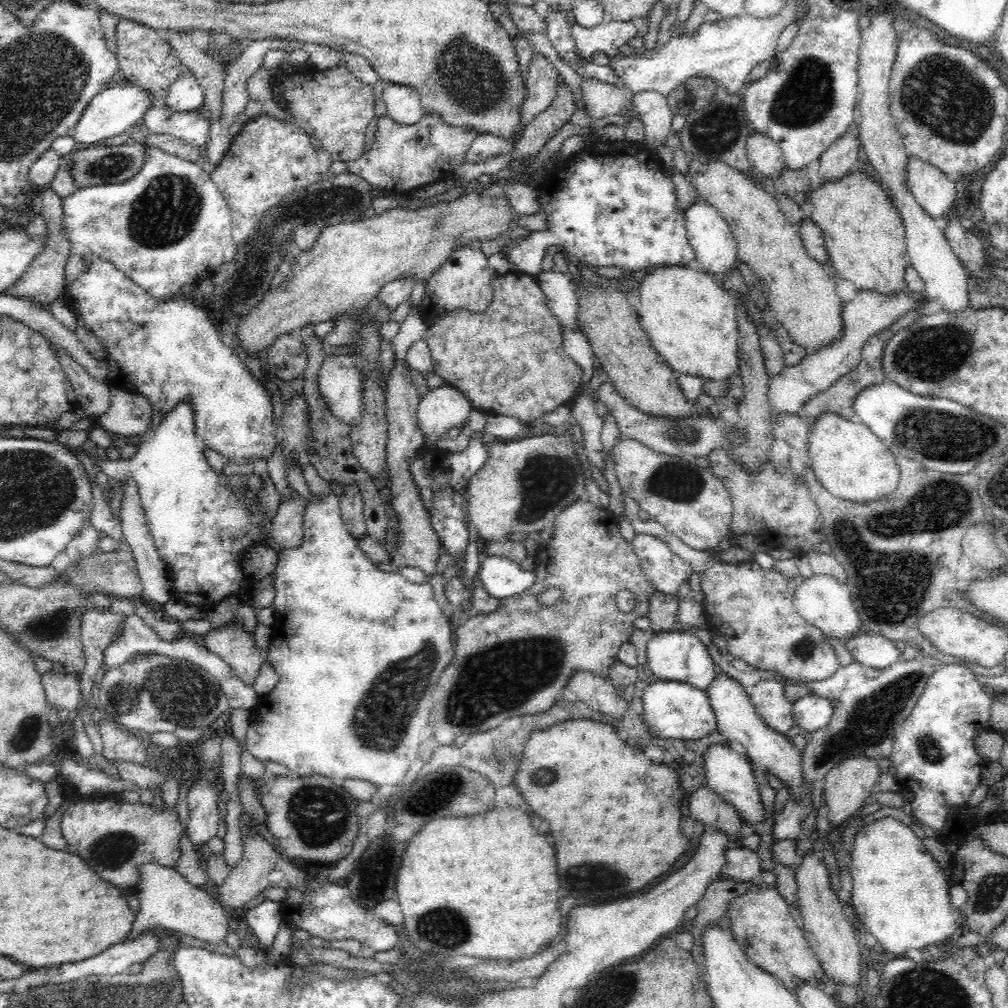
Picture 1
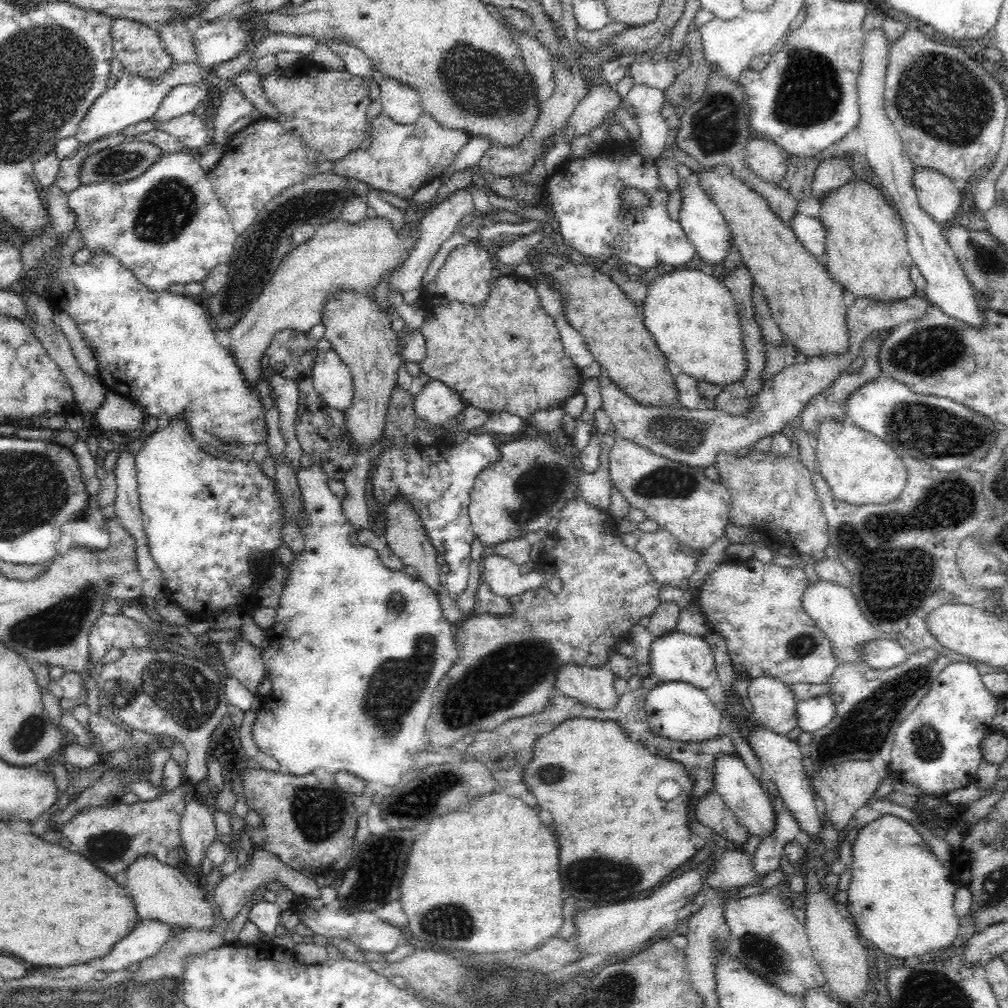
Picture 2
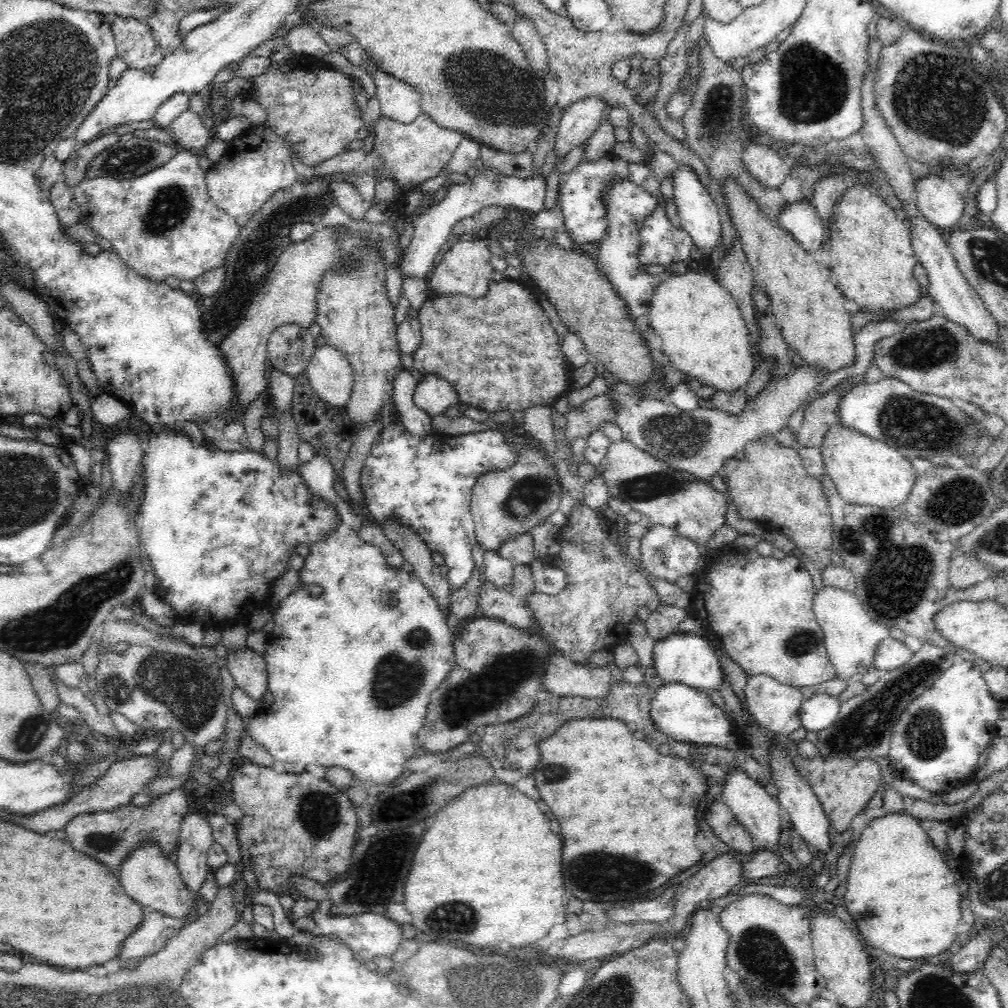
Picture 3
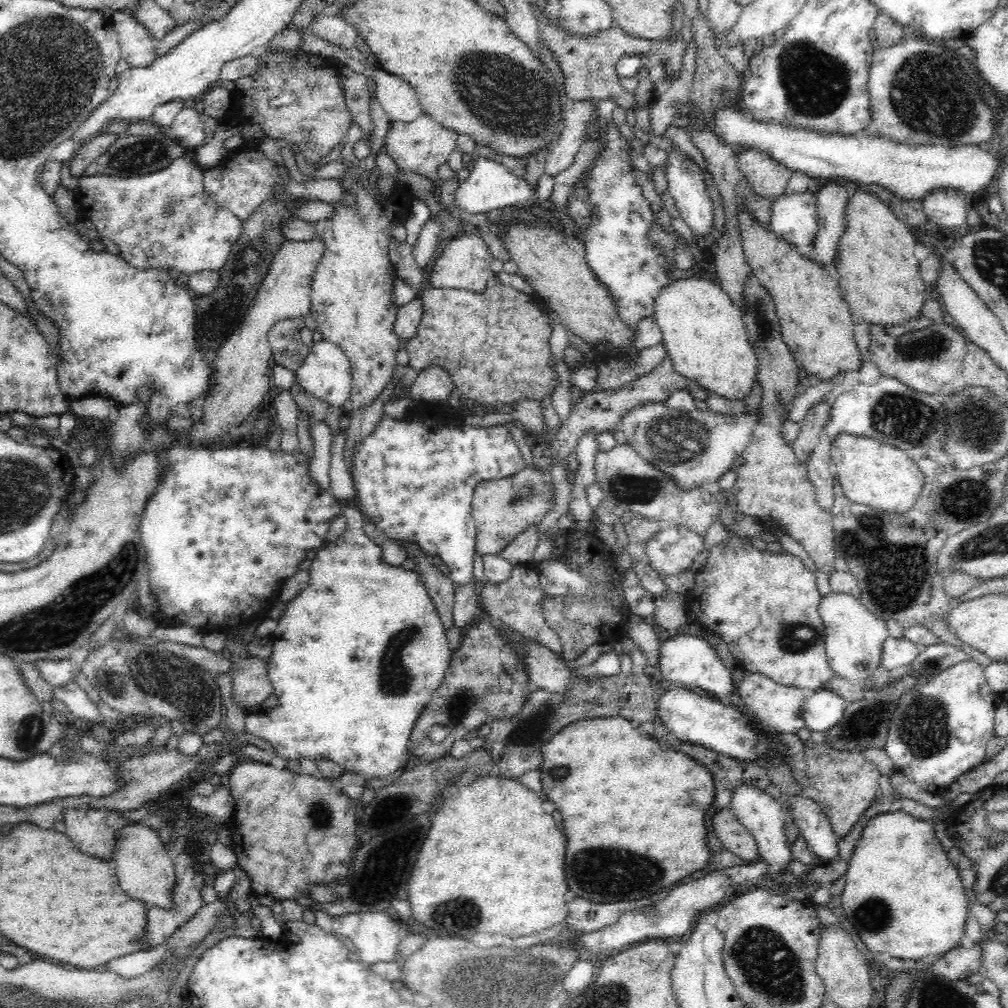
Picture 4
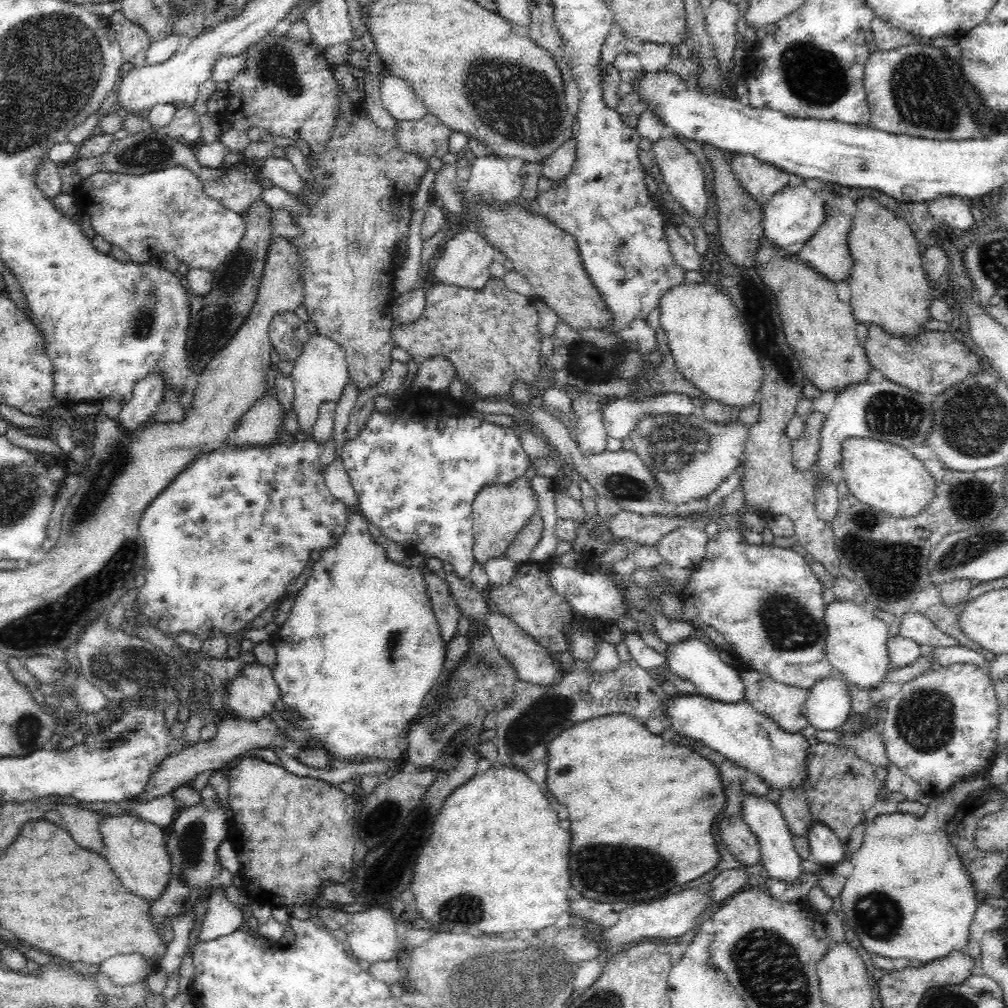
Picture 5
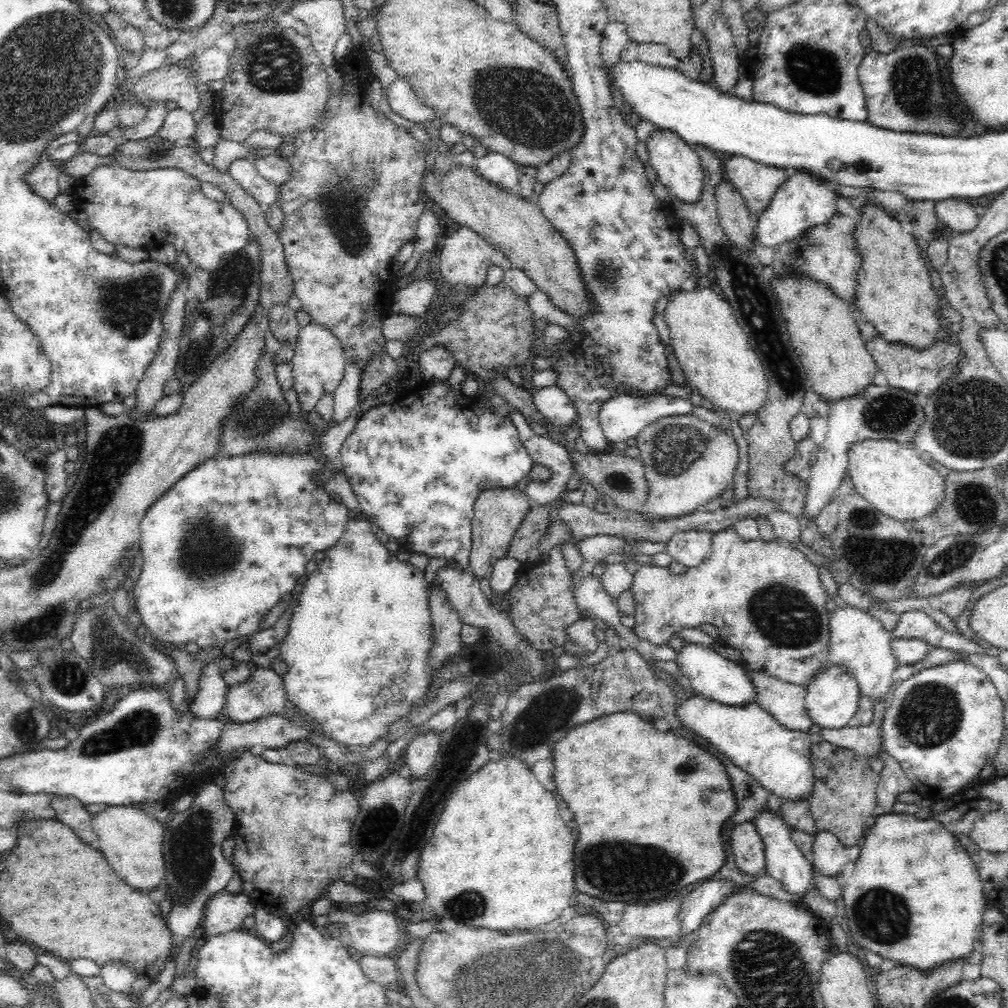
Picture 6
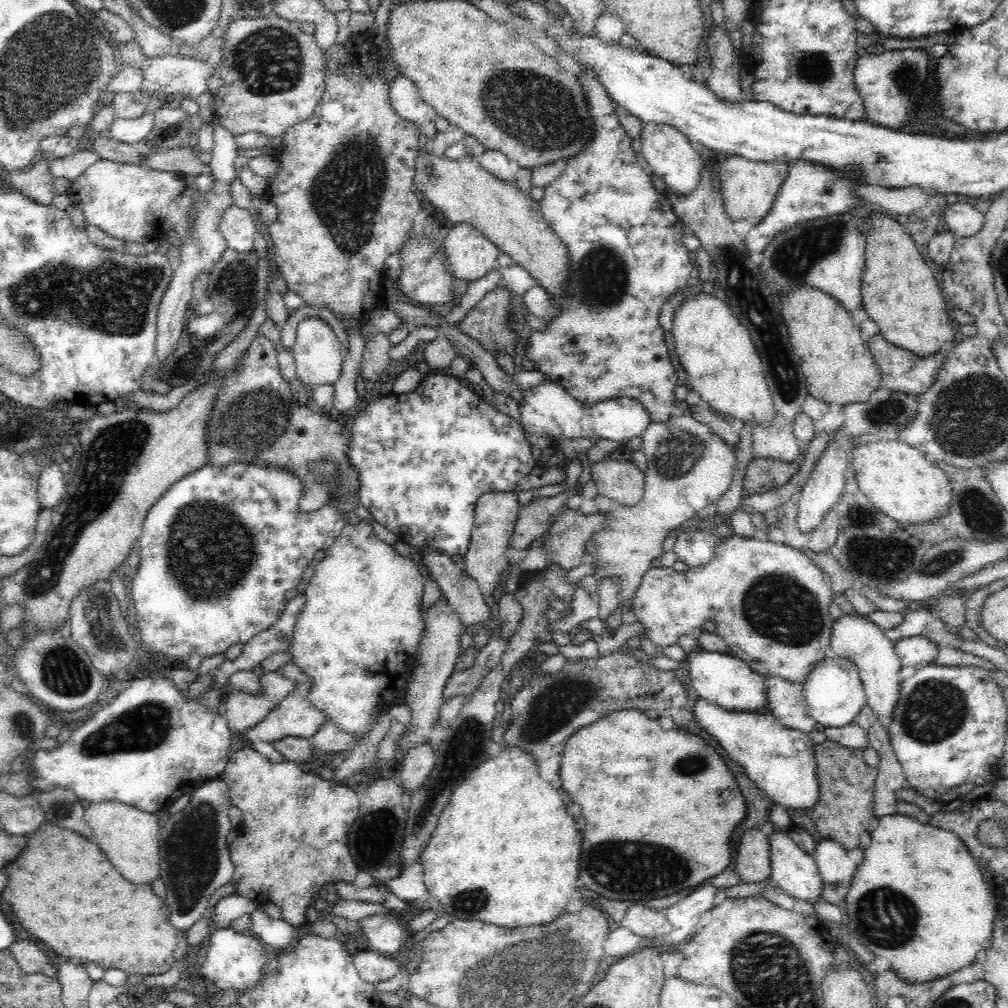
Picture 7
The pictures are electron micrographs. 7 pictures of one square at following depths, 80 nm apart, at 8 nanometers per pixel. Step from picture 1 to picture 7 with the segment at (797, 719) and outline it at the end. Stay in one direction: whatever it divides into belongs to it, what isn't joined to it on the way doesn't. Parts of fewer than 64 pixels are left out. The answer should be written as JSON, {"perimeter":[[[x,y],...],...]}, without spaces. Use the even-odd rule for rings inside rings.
{"perimeter":[[[831,654],[812,668],[802,685],[807,713],[825,728],[842,728],[847,724],[854,723],[860,708],[867,704],[856,666],[848,660],[834,658]]]}

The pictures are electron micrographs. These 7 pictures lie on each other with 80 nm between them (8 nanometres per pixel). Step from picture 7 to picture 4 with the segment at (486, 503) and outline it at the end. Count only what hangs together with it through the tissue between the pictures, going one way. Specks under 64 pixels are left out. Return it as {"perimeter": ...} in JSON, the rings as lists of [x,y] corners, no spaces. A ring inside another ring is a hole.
{"perimeter":[[[524,463],[524,468],[515,475],[506,476],[503,479],[484,480],[476,484],[471,502],[471,516],[476,524],[476,548],[478,555],[497,555],[508,544],[511,544],[520,532],[535,526],[543,516],[554,506],[555,491],[551,484],[548,470],[538,468],[535,464]]]}

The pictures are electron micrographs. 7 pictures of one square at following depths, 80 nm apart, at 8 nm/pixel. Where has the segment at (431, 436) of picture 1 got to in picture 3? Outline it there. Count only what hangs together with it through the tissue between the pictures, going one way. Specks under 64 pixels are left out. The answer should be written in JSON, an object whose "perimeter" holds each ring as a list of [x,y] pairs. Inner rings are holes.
{"perimeter":[[[425,375],[417,383],[413,402],[430,418],[445,415],[451,407],[460,404],[459,396],[454,388],[446,380],[436,375]]]}

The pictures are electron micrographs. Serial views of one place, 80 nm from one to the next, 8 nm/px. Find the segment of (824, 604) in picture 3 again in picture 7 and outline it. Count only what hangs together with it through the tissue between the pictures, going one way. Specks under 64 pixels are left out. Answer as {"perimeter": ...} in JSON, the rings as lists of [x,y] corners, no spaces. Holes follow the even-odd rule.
{"perimeter":[[[843,613],[833,622],[829,646],[830,654],[834,658],[848,660],[856,666],[866,695],[867,705],[887,728],[894,706],[898,702],[898,692],[900,692],[898,672],[902,665],[900,658],[896,655],[894,642],[866,615]]]}

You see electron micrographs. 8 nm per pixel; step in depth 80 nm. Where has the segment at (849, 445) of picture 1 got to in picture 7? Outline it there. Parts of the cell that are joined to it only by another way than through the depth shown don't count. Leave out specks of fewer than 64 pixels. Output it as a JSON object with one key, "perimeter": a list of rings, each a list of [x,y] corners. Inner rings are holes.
{"perimeter":[[[897,438],[866,439],[852,448],[850,462],[860,492],[886,516],[898,522],[925,524],[949,512],[950,479],[937,463],[912,445]]]}

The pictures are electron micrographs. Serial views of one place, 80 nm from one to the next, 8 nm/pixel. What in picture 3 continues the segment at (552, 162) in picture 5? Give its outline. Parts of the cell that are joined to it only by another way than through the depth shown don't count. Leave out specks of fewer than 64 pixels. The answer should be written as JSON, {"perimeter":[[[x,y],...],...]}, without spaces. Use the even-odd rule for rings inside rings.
{"perimeter":[[[590,96],[572,104],[566,110],[559,123],[554,148],[560,161],[572,148],[576,148],[591,137],[604,120],[606,108],[610,108],[610,103],[606,103],[600,97]]]}

